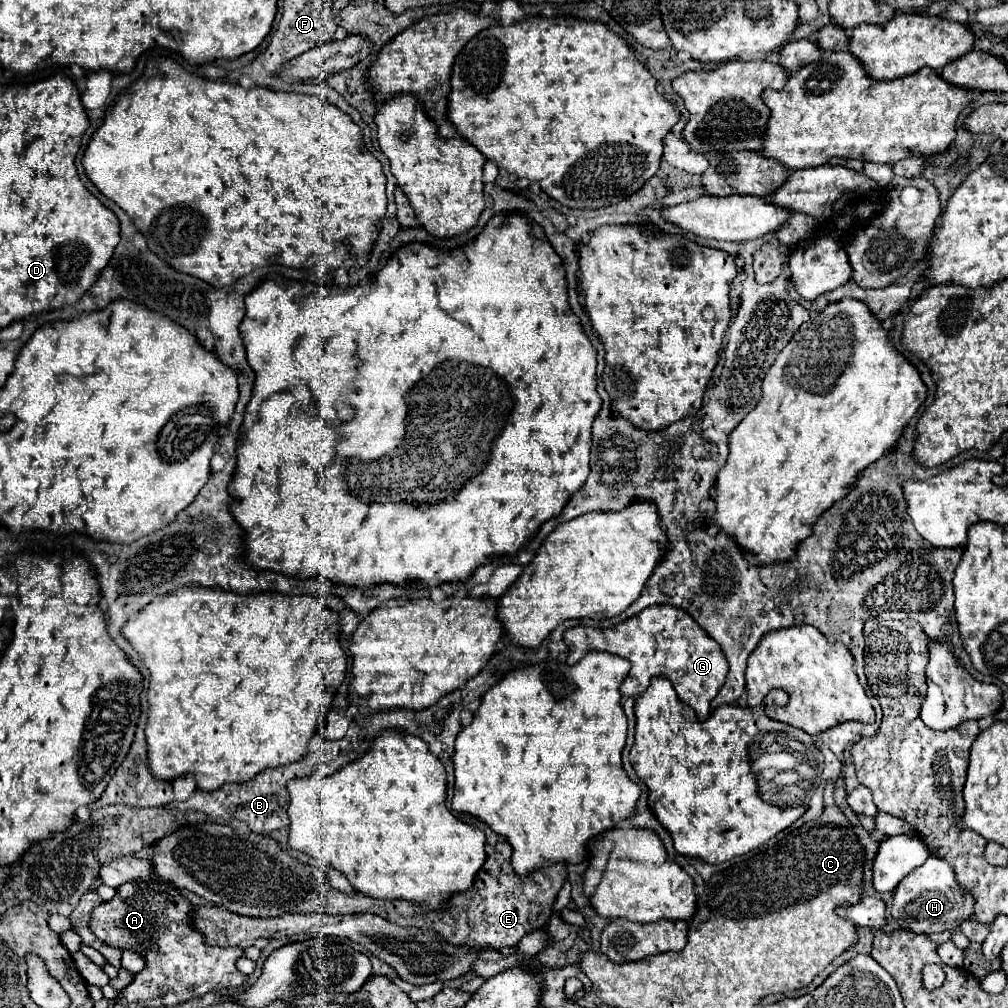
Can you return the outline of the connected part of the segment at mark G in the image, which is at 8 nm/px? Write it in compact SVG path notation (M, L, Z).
M669 605L647 607L639 615L609 629L593 629L585 625L571 627L565 631L563 641L569 647L567 665L575 665L581 657L593 651L605 651L627 659L631 663L631 673L621 685L621 693L627 697L641 695L649 687L651 677L669 679L679 701L693 707L699 721L709 717L711 701L719 693L727 675L727 659L721 647L685 611Z

